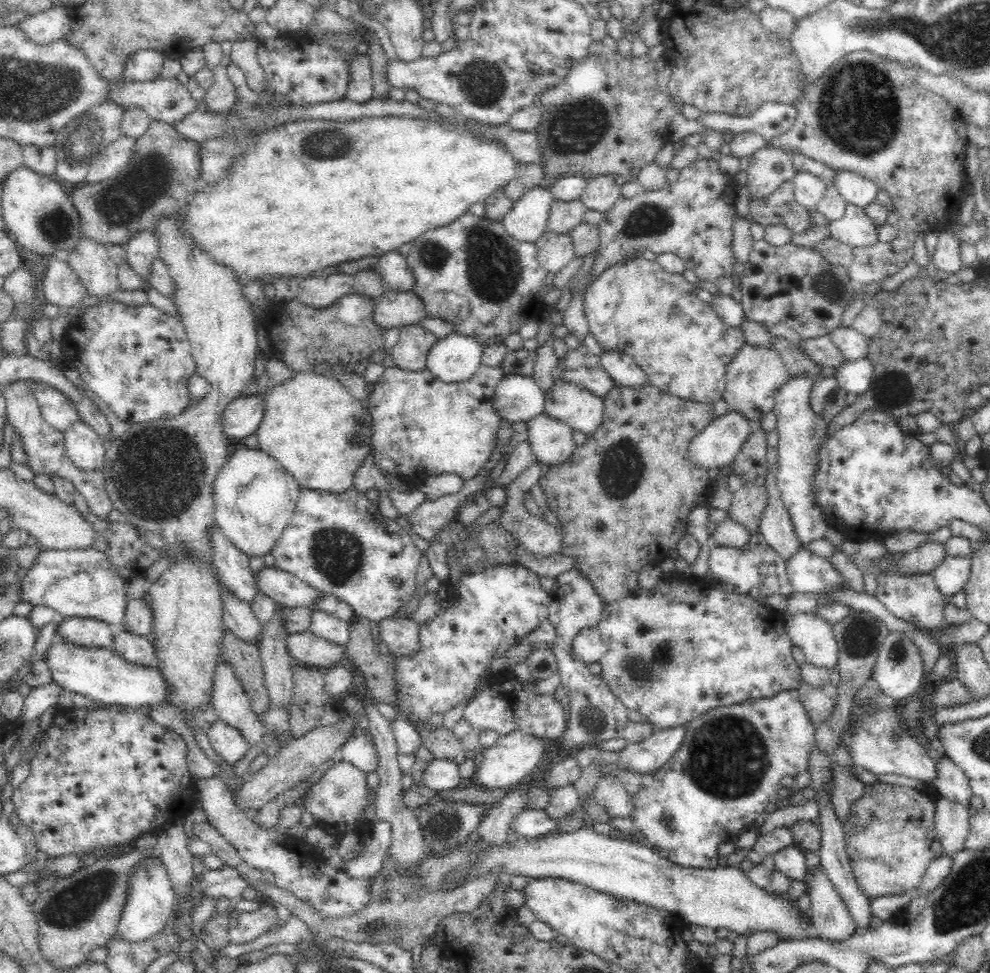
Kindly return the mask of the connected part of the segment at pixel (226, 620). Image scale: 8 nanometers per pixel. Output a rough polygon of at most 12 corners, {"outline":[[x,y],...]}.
{"outline":[[223,592],[223,624],[256,645],[263,625],[251,606]]}

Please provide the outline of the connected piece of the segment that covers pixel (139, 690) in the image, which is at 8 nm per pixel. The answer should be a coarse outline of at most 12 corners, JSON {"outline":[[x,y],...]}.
{"outline":[[55,637],[54,682],[103,706],[167,702],[158,668]]}

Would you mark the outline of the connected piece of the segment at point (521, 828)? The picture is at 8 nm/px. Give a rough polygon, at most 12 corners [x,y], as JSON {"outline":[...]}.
{"outline":[[520,809],[509,829],[521,836],[546,835],[559,823],[544,809]]}

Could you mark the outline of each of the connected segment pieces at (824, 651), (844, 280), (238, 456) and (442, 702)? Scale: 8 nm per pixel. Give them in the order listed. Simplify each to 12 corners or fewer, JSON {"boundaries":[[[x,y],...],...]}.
{"boundaries":[[[783,614],[791,644],[829,673],[839,662],[832,625]],[[794,242],[752,244],[745,318],[829,335],[852,302],[847,267]],[[235,445],[212,484],[214,520],[263,558],[301,488],[260,449]],[[518,564],[461,572],[458,596],[394,658],[397,714],[470,700],[493,657],[549,619]]]}

